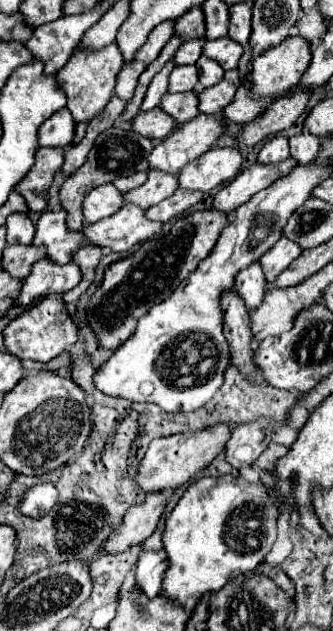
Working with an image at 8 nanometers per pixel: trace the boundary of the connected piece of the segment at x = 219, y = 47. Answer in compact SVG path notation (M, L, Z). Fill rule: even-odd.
M230 37L206 41L206 45L204 45L204 55L218 61L224 71L238 67L238 59L242 57L242 51L244 51L244 47L236 41L232 41Z

